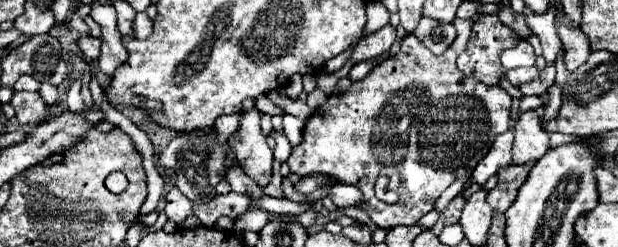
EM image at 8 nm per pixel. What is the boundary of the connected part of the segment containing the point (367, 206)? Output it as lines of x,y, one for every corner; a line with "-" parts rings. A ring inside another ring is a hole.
455,18
453,24
457,28
457,38
443,54
435,56
413,34
407,34
397,54
377,64
363,80
353,82
347,92
331,94
307,120
303,142
291,150
287,160
291,172
305,176
311,174
311,170
321,170
337,182
357,186
365,196
361,210
369,214
373,224
387,230
399,224
413,226
419,218
431,212
441,192
467,170
475,168
477,162
489,152
493,138
507,132
511,122
511,96
501,86
487,86
475,78
467,78
457,68
455,60
467,46
473,22
-
379,174
391,178
391,188
399,194
395,204
377,200
373,184

